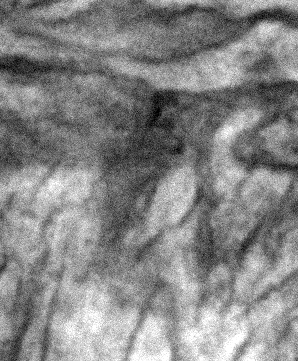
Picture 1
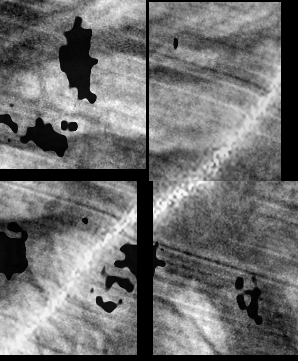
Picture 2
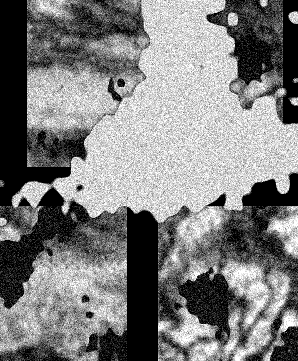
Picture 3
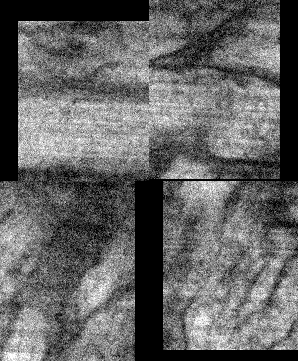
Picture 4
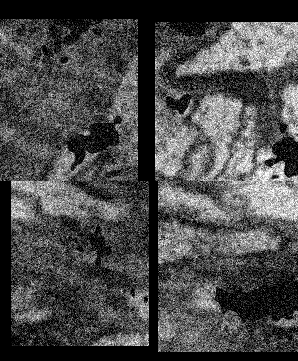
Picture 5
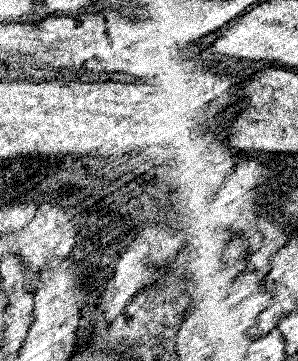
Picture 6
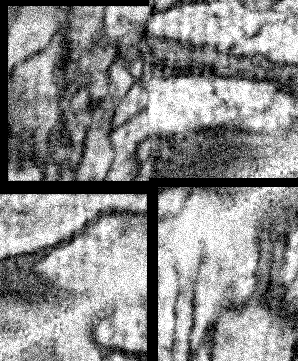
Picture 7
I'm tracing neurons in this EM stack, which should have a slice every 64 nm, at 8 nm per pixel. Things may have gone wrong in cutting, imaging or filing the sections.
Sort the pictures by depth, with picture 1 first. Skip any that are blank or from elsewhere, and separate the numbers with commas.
1, 7, 6, 4, 3, 2, 5

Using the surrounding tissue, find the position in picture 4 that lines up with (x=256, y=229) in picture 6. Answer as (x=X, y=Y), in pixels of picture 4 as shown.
(x=274, y=231)

